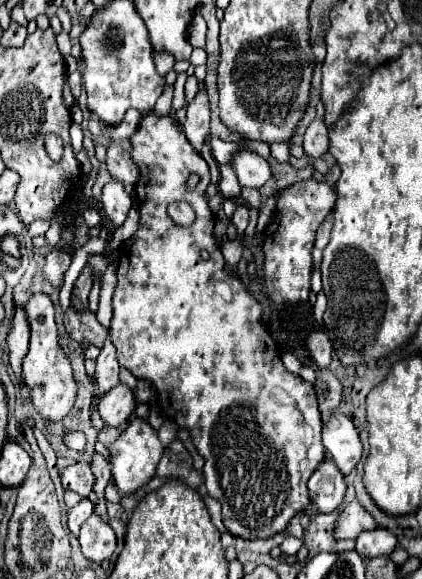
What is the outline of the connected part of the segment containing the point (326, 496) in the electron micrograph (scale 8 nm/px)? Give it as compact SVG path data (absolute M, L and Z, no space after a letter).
M331 460L319 464L317 472L309 478L309 496L323 514L331 514L341 506L345 496L345 478L337 472L337 466Z

